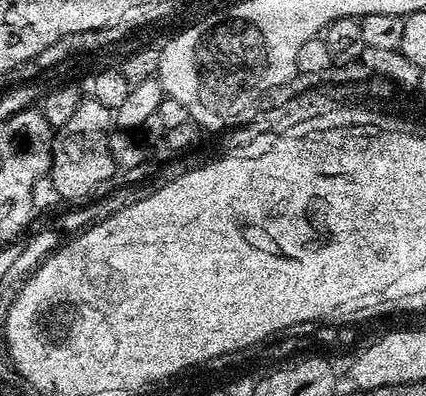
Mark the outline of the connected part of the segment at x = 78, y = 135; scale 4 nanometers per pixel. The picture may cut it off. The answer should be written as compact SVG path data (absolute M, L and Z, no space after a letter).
M84 99L81 100L78 111L74 111L74 115L70 115L68 122L55 134L50 176L54 187L58 187L61 202L80 203L91 198L97 192L95 189L103 181L110 180L112 173L117 172L114 159L110 155L113 132L113 110L102 107L102 103L97 101Z

